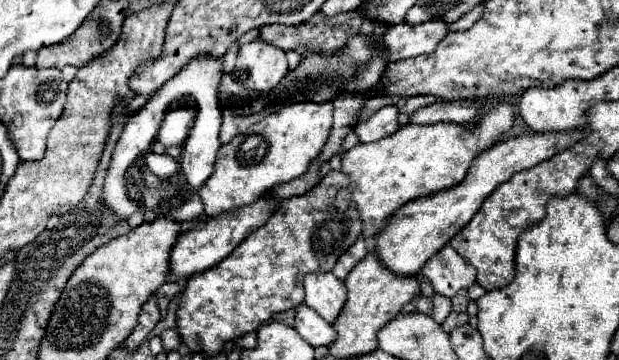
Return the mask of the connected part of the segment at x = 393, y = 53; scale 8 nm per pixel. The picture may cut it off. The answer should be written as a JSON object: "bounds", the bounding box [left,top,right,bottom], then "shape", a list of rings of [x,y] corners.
{"bounds":[384,21,448,63],"shape":[[[426,21],[424,25],[390,25],[384,35],[388,63],[432,53],[436,45],[446,37],[448,25],[442,21]]]}

